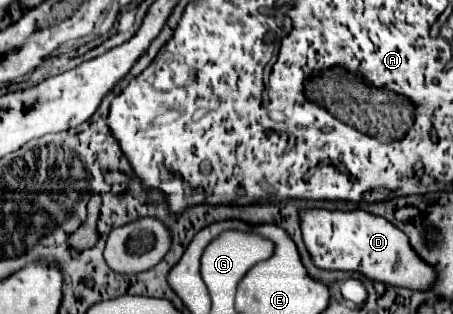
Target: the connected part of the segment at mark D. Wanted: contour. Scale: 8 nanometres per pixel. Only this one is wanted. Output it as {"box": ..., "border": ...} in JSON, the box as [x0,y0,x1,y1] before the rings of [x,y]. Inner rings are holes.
{"box":[301,210,437,292],"border":[[[305,210],[301,216],[301,230],[311,260],[321,270],[359,272],[373,282],[401,286],[417,292],[427,292],[437,282],[437,270],[419,258],[411,248],[407,236],[381,216],[363,210],[329,212]]]}

